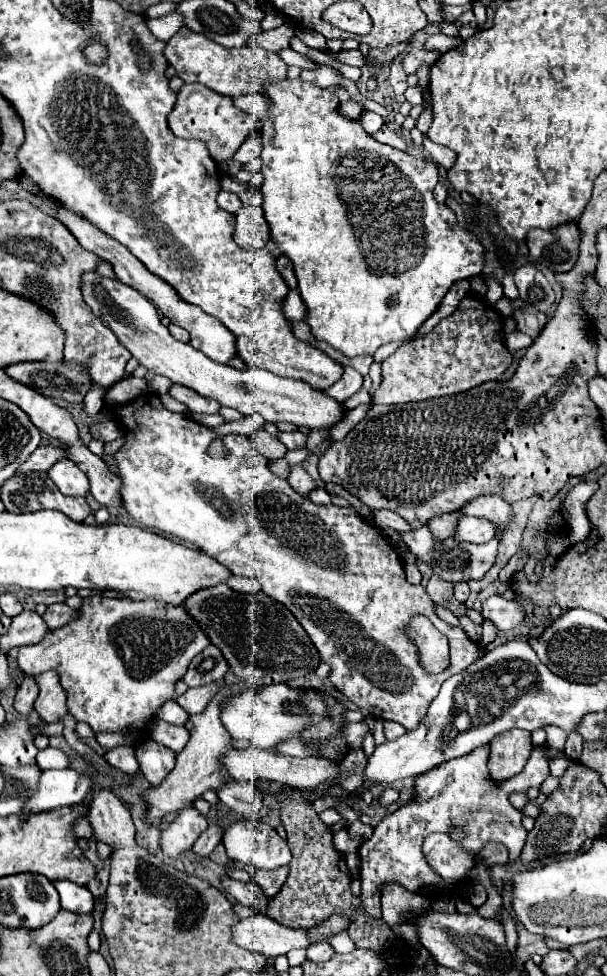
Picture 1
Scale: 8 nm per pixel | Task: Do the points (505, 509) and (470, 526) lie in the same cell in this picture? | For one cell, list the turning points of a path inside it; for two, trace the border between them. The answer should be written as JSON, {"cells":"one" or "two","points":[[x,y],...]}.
{"cells":"two","points":[[465,516],[485,517],[487,520],[490,520],[493,524],[495,524],[495,528],[497,530]]}

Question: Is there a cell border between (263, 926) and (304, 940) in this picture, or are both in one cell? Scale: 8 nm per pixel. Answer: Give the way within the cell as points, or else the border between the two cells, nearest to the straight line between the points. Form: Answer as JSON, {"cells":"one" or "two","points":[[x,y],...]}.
{"cells":"one","points":[[282,940]]}

